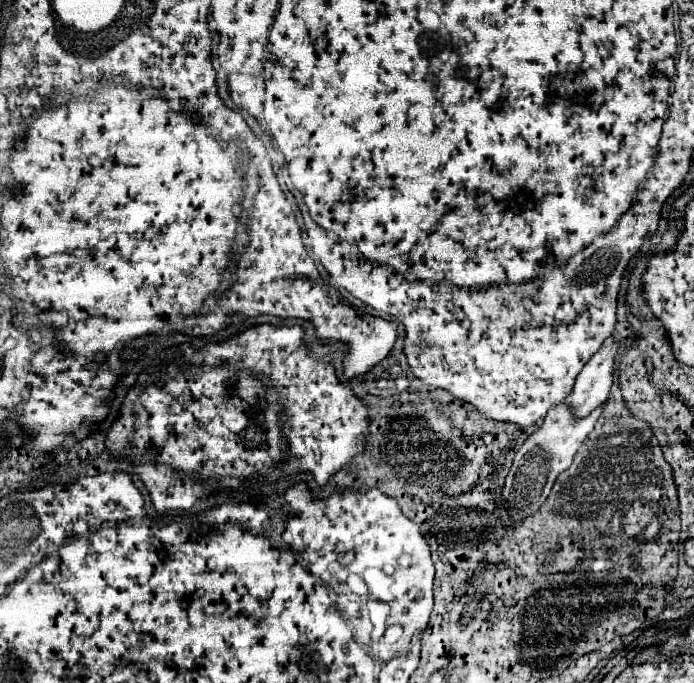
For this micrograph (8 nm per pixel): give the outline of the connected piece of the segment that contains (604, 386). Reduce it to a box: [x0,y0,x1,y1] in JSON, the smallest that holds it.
[566,339,618,419]

